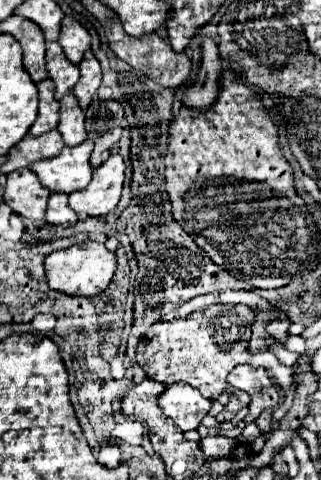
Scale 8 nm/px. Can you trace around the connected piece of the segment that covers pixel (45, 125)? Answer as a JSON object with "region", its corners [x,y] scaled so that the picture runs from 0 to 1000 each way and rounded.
{"region":[[[156,163],[131,167],[118,175],[118,192],[125,192],[125,229],[112,254],[93,267],[93,279],[106,283],[125,283],[150,271],[174,271],[187,254],[187,213],[168,204],[168,171]]]}

